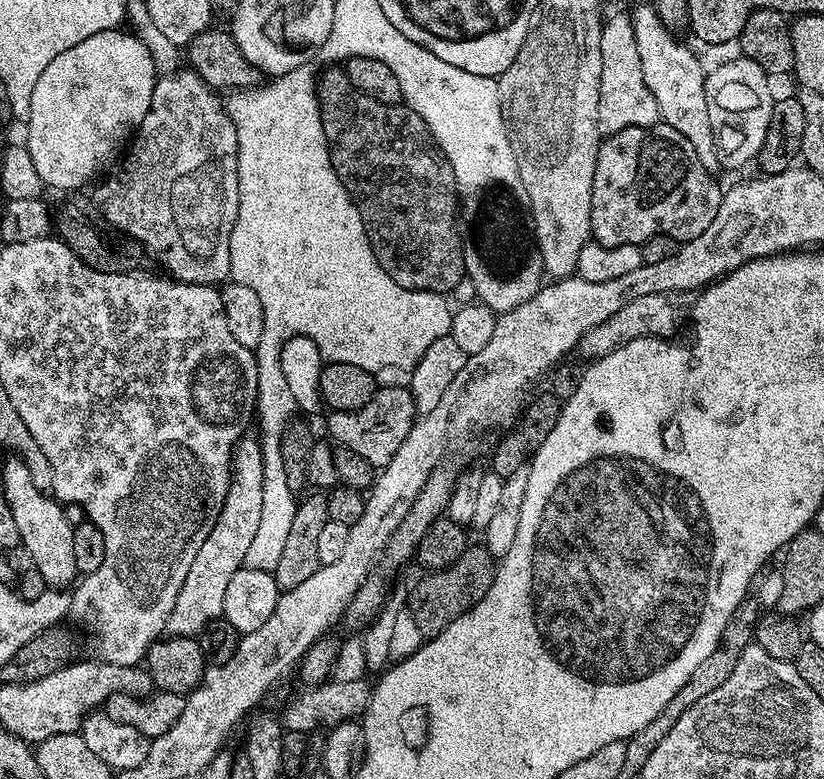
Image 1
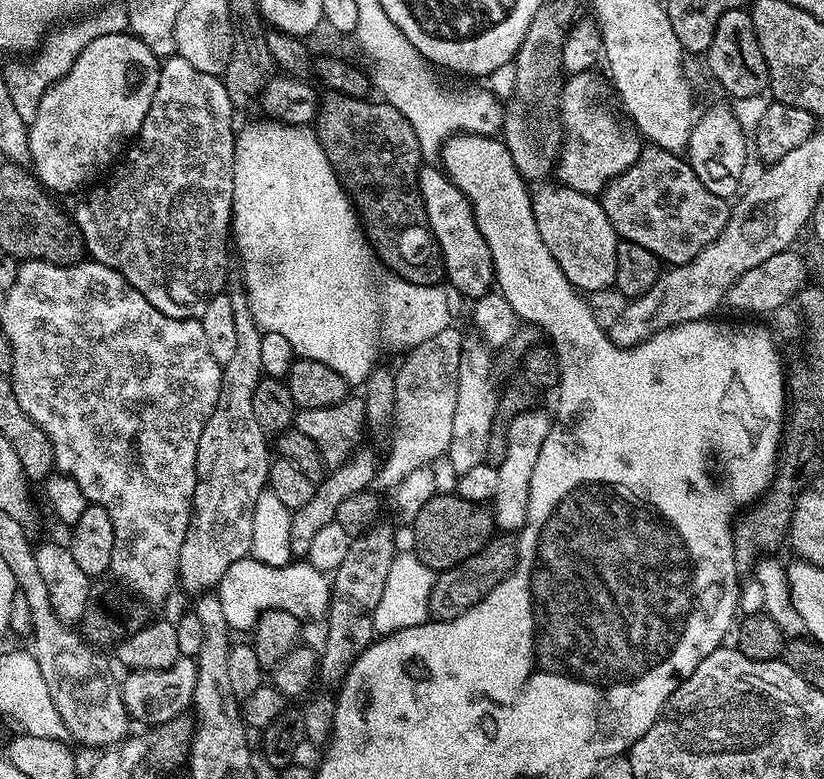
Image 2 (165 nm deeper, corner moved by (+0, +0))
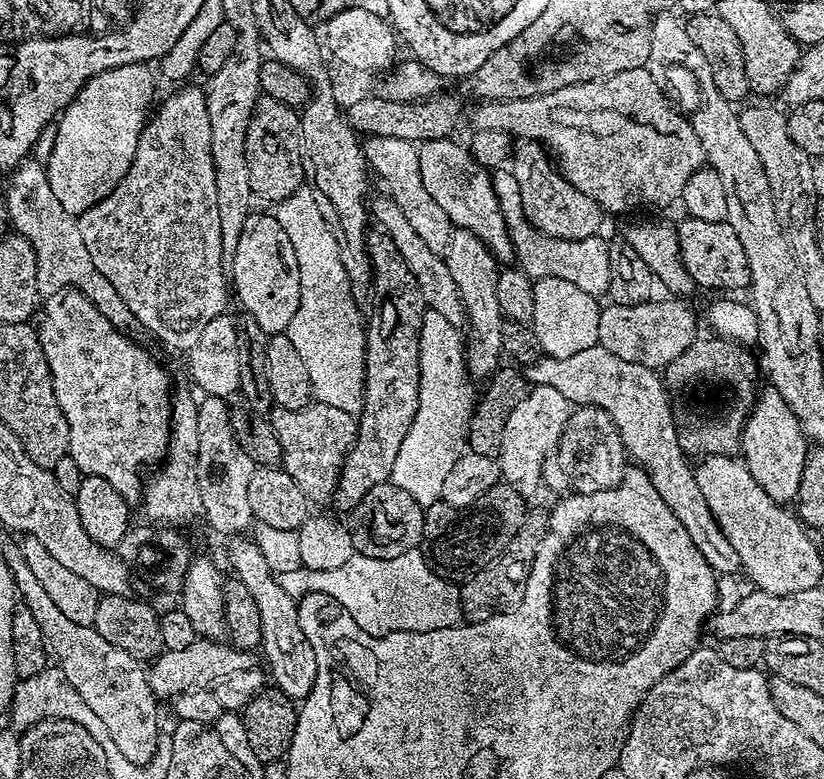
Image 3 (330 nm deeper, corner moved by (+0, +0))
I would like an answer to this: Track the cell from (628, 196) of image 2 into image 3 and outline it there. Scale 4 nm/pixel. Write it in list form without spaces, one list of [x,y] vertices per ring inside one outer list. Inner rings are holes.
[[[685,218],[679,221],[680,258],[684,269],[691,276],[693,285],[701,284],[704,288],[725,288],[725,293],[732,294],[735,288],[747,289],[752,282],[752,274],[746,250],[742,242],[738,242],[738,234],[729,224],[700,221]]]

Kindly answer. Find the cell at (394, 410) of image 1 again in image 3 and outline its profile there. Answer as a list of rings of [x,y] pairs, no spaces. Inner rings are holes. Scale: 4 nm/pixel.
[[[313,402],[302,410],[273,407],[270,419],[282,446],[284,471],[298,482],[298,490],[302,490],[313,505],[327,505],[338,486],[344,459],[356,441],[357,417],[346,410],[337,410],[335,406]]]

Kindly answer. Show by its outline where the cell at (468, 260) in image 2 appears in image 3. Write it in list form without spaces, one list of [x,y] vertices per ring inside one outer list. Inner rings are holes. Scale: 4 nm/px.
[[[369,136],[363,141],[364,157],[369,162],[371,171],[380,175],[382,183],[388,187],[387,195],[406,214],[410,226],[414,226],[415,232],[430,246],[430,250],[441,254],[447,252],[448,243],[454,231],[454,225],[446,210],[430,198],[426,191],[426,185],[422,183],[422,166],[420,165],[420,149],[411,140],[402,138],[382,138],[381,136]]]

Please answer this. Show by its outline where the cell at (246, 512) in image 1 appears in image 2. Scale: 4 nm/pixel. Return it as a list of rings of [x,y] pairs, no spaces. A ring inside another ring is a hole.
[[[237,290],[228,296],[230,310],[234,310],[234,330],[238,333],[234,355],[230,362],[222,366],[222,386],[220,397],[214,406],[214,414],[206,422],[202,438],[198,442],[198,462],[196,463],[196,489],[192,499],[192,517],[186,530],[186,538],[182,542],[180,555],[180,571],[178,584],[182,589],[195,594],[204,594],[219,585],[222,574],[230,570],[234,562],[245,559],[252,550],[254,534],[254,502],[258,494],[265,491],[268,483],[268,466],[270,463],[270,440],[258,426],[258,418],[254,418],[254,386],[262,378],[262,329],[254,322],[254,314],[250,314],[247,295]]]

